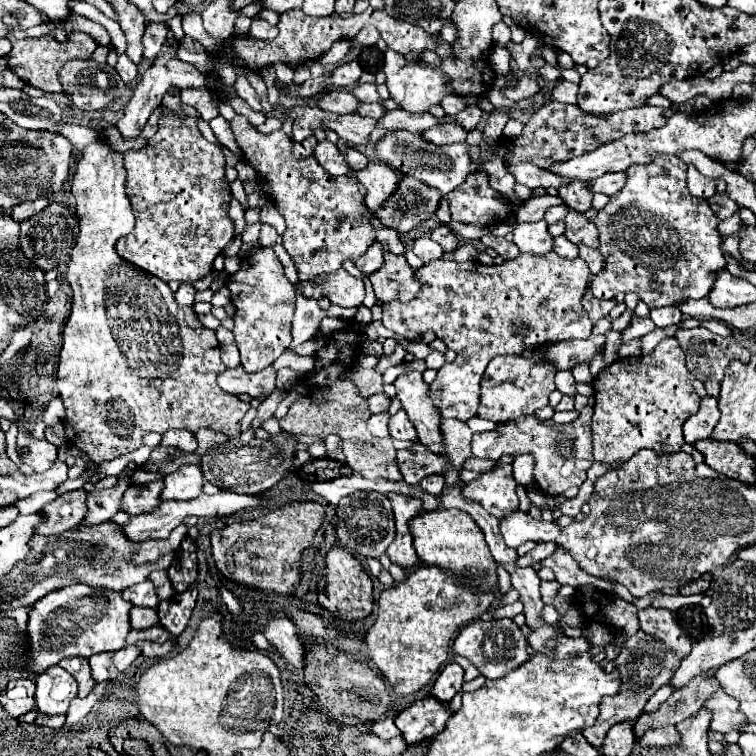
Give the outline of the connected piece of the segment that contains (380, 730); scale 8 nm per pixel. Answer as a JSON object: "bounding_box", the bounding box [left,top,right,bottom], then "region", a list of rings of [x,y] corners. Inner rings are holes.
{"bounding_box":[370,718,400,740],"region":[[[386,718],[386,720],[378,720],[378,722],[374,722],[374,724],[370,726],[370,732],[376,734],[376,736],[380,736],[380,738],[386,738],[386,740],[388,740],[388,738],[394,738],[394,736],[400,734],[392,718]]]}

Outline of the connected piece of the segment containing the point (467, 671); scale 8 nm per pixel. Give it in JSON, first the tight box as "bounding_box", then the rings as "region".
{"bounding_box":[454,656,480,682],"region":[[[456,656],[456,658],[454,658],[454,662],[456,662],[456,664],[460,664],[460,666],[464,668],[464,680],[466,680],[466,682],[468,682],[468,680],[474,680],[476,676],[480,676],[480,672],[478,672],[478,670],[476,670],[476,668],[466,660],[466,658]]]}

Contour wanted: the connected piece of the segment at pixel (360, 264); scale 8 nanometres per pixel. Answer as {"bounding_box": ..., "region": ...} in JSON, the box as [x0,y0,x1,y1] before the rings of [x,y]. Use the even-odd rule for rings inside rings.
{"bounding_box":[356,242,390,274],"region":[[[374,242],[366,254],[362,254],[358,260],[356,260],[356,268],[364,274],[372,274],[376,272],[378,268],[382,268],[382,262],[384,262],[384,252],[390,252],[390,248],[382,242]]]}

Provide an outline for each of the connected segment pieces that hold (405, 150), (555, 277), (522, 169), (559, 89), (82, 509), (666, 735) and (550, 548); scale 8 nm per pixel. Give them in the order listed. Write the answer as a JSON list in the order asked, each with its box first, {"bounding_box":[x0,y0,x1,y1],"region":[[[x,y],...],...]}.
[{"bounding_box":[376,130,470,196],"region":[[[398,130],[398,132],[390,132],[388,136],[384,136],[382,140],[376,142],[376,154],[378,160],[388,164],[390,168],[394,168],[400,174],[412,174],[418,180],[428,182],[430,186],[438,188],[444,196],[448,192],[452,192],[454,188],[458,188],[466,176],[470,174],[470,146],[466,142],[458,142],[458,144],[448,144],[448,146],[436,146],[436,144],[428,144],[422,134],[412,134],[406,130]]]},{"bounding_box":[382,252,592,420],"region":[[[520,252],[518,258],[484,266],[480,262],[454,262],[454,260],[434,260],[418,268],[418,274],[424,282],[422,292],[412,302],[400,304],[390,302],[384,304],[382,324],[384,328],[392,330],[394,334],[414,340],[422,336],[426,330],[432,330],[436,338],[456,352],[456,360],[444,364],[438,370],[438,376],[430,384],[430,396],[436,406],[442,410],[442,418],[456,418],[456,420],[470,420],[476,416],[480,404],[480,381],[488,362],[500,354],[518,354],[522,348],[534,348],[534,344],[554,344],[560,340],[586,340],[592,332],[592,322],[582,308],[580,300],[588,282],[588,268],[580,258],[566,260],[560,258],[556,252],[546,252],[546,256],[534,256],[530,252]]]},{"bounding_box":[506,162,568,188],"region":[[[518,162],[518,164],[506,164],[506,170],[516,178],[518,184],[524,184],[528,188],[560,188],[568,180],[562,180],[562,176],[556,176],[552,172],[544,172],[542,168],[530,164],[530,162]]]},{"bounding_box":[552,78,578,104],"region":[[[560,78],[552,90],[552,98],[556,102],[566,102],[566,104],[576,104],[576,96],[578,96],[578,84],[566,82],[564,78]]]},{"bounding_box":[38,490,86,536],"region":[[[74,490],[70,494],[58,496],[54,502],[44,504],[40,512],[46,512],[46,520],[38,526],[38,534],[56,536],[74,528],[86,516],[86,492]]]},{"bounding_box":[636,726,678,746],"region":[[[664,726],[664,728],[652,728],[646,730],[642,736],[636,736],[636,742],[642,746],[672,746],[678,744],[678,732],[674,726]]]},{"bounding_box":[530,542,556,562],"region":[[[540,542],[540,544],[534,546],[534,550],[530,550],[530,554],[532,554],[534,562],[542,562],[542,560],[544,560],[546,556],[550,556],[554,550],[556,550],[556,544],[552,544],[552,542]]]}]

